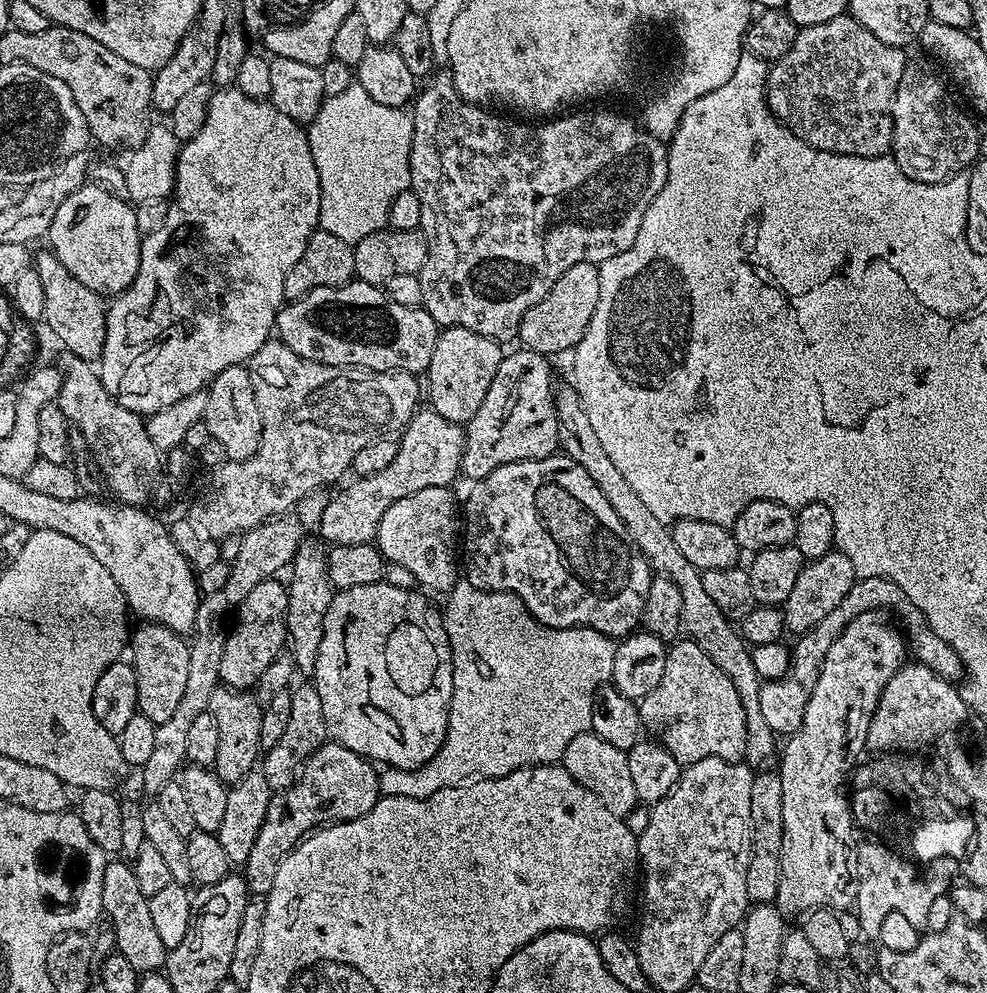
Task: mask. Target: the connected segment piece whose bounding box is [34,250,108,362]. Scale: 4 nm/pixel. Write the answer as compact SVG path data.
M51 250L36 252L34 267L42 278L42 291L46 297L43 323L64 343L67 353L89 362L99 361L106 342L108 310L105 297L98 295L90 286L82 286Z

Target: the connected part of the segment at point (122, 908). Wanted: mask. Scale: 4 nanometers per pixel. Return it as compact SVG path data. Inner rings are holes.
M120 858L109 859L106 870L102 874L102 906L103 915L108 916L110 929L115 940L115 951L134 970L141 974L156 974L164 967L168 960L169 948L162 946L160 936L157 934L154 922L150 915L148 897L142 894L138 887L138 878L134 878L131 863Z

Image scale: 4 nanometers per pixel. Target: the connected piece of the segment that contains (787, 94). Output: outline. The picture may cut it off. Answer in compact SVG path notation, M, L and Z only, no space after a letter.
M845 14L838 18L830 18L830 22L822 22L818 26L801 28L796 33L793 45L780 58L774 61L768 70L768 80L764 83L764 95L766 97L766 106L776 115L780 123L785 124L799 140L806 142L814 150L823 152L833 152L839 156L865 156L874 158L875 156L887 156L892 151L892 103L894 94L898 90L898 82L902 82L904 65L906 63L906 54L904 48L895 48L870 34L866 26L862 26L855 20L851 14Z

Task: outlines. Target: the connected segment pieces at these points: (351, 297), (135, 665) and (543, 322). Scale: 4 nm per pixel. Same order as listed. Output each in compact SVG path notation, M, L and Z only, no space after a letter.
M353 279L351 284L343 284L340 288L319 288L303 296L301 300L285 303L276 313L274 332L281 342L294 350L294 354L307 356L310 360L369 368L375 372L424 374L430 366L430 357L434 354L441 329L424 307L401 306L387 296L383 287Z
M140 622L130 632L130 663L138 680L139 715L150 718L156 725L170 722L182 693L186 691L186 677L190 666L189 641L181 633L170 630L165 624Z
M578 262L578 266L570 266L554 286L542 298L542 302L534 302L520 323L519 343L527 351L540 352L549 358L555 352L571 353L578 342L586 334L590 326L590 318L594 318L594 310L598 310L598 278L600 269L590 262Z

